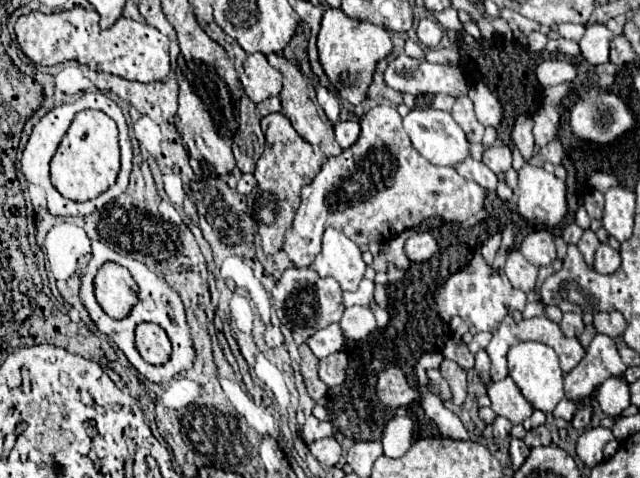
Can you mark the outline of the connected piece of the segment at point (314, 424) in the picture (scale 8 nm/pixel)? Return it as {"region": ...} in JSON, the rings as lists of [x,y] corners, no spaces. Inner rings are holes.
{"region":[[[310,415],[304,423],[304,429],[302,429],[302,439],[306,443],[310,441],[316,441],[316,439],[324,439],[324,437],[330,437],[334,433],[334,427],[332,423],[328,421],[318,421],[314,415]]]}

